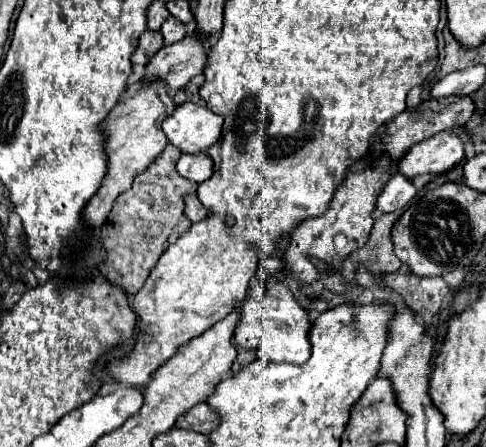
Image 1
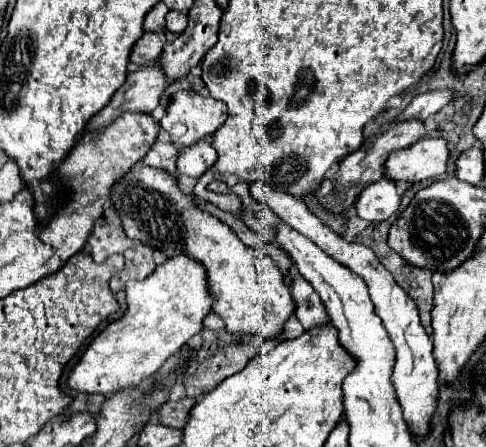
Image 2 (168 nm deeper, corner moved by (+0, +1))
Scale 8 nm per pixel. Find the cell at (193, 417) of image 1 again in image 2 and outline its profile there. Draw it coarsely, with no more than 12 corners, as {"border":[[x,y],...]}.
{"border":[[195,398],[165,402],[159,422],[183,430]]}

